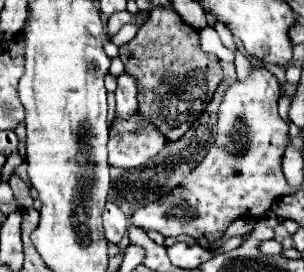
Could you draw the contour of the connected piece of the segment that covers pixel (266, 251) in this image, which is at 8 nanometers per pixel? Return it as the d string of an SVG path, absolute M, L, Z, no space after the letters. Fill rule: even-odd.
M275 239L264 241L260 246L260 252L264 255L280 255L282 251L282 244Z

